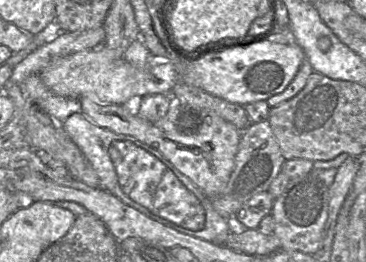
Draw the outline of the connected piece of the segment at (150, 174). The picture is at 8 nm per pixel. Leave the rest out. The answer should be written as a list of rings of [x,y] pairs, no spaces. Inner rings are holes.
[[[115,141],[109,148],[119,184],[133,201],[176,225],[193,231],[203,229],[205,210],[194,193],[189,191],[175,174],[159,159],[128,141]]]

